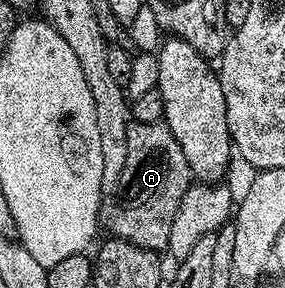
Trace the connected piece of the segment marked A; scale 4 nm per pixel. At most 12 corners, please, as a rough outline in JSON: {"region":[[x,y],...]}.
{"region":[[130,121],[108,233],[164,251],[191,171],[164,121]]}

